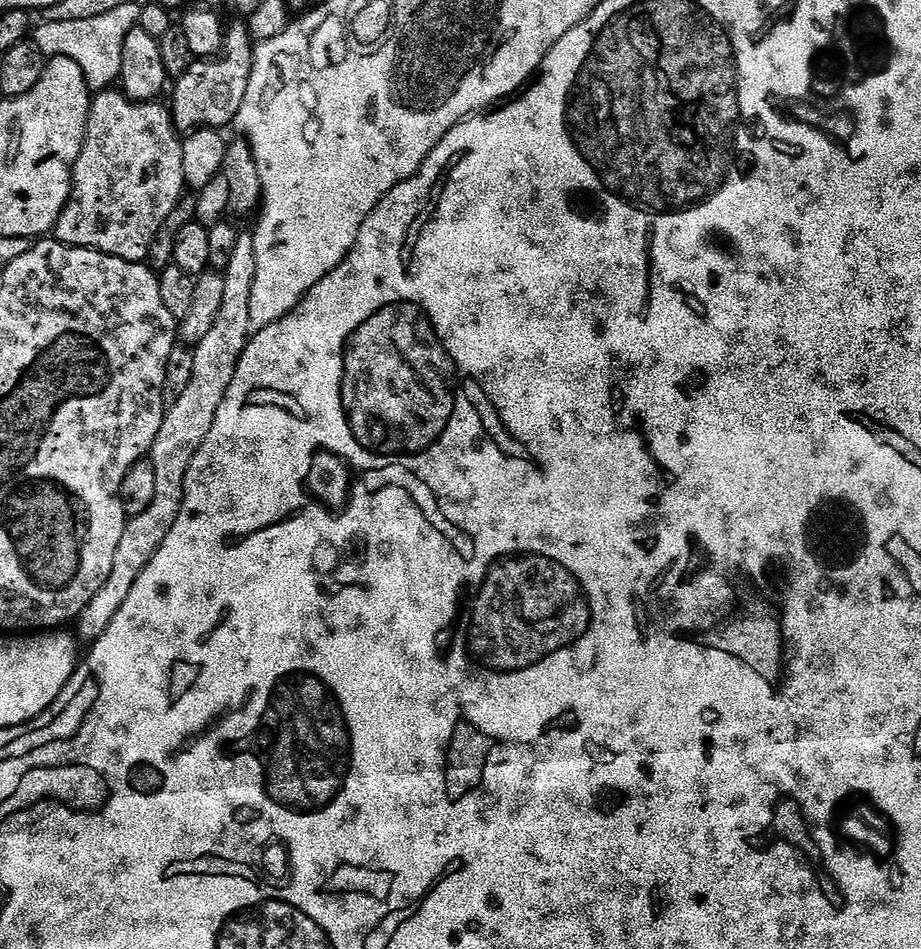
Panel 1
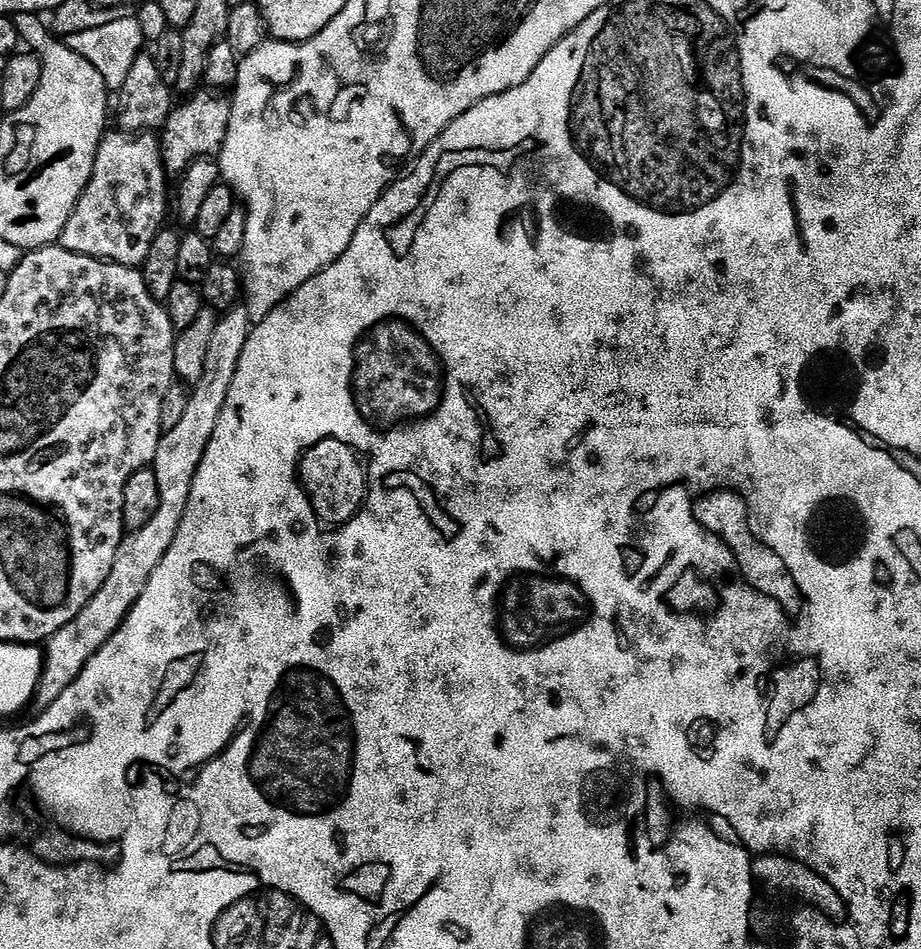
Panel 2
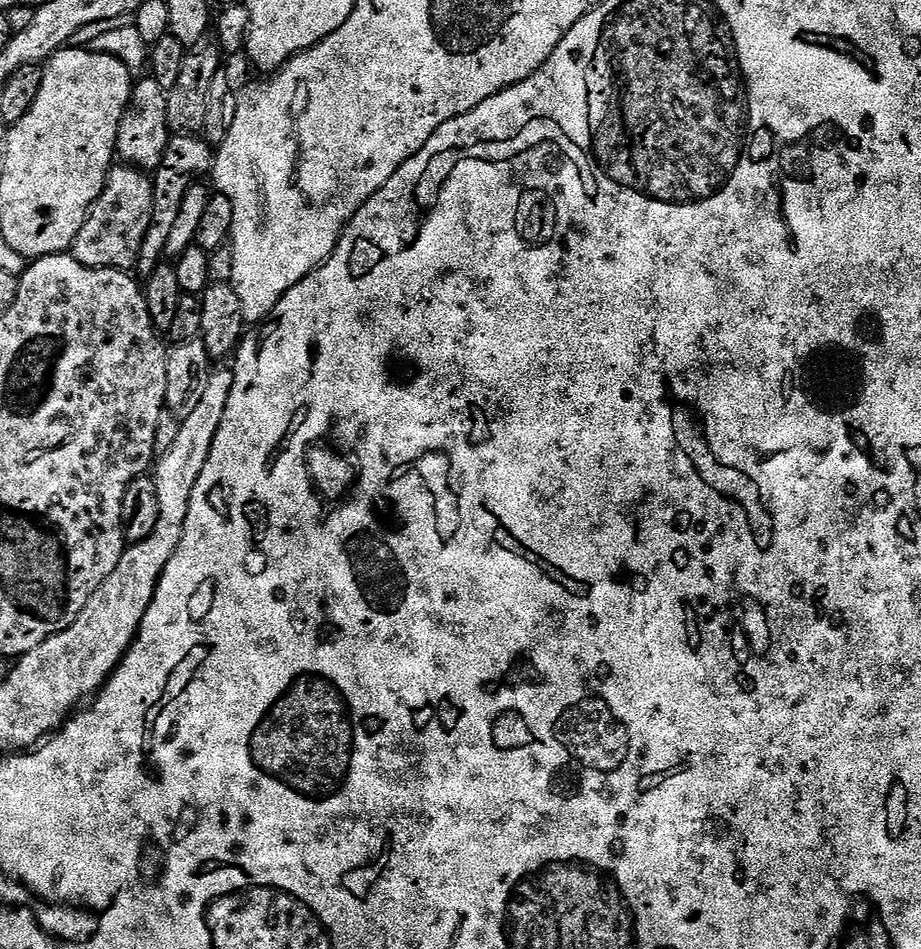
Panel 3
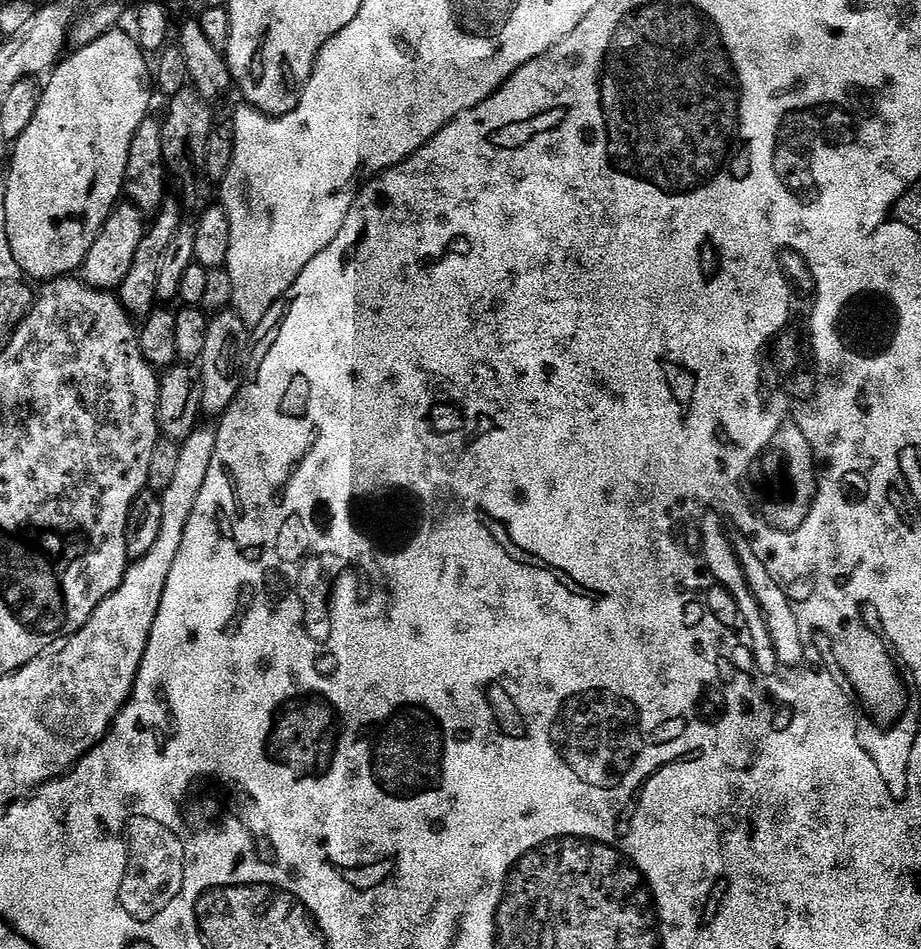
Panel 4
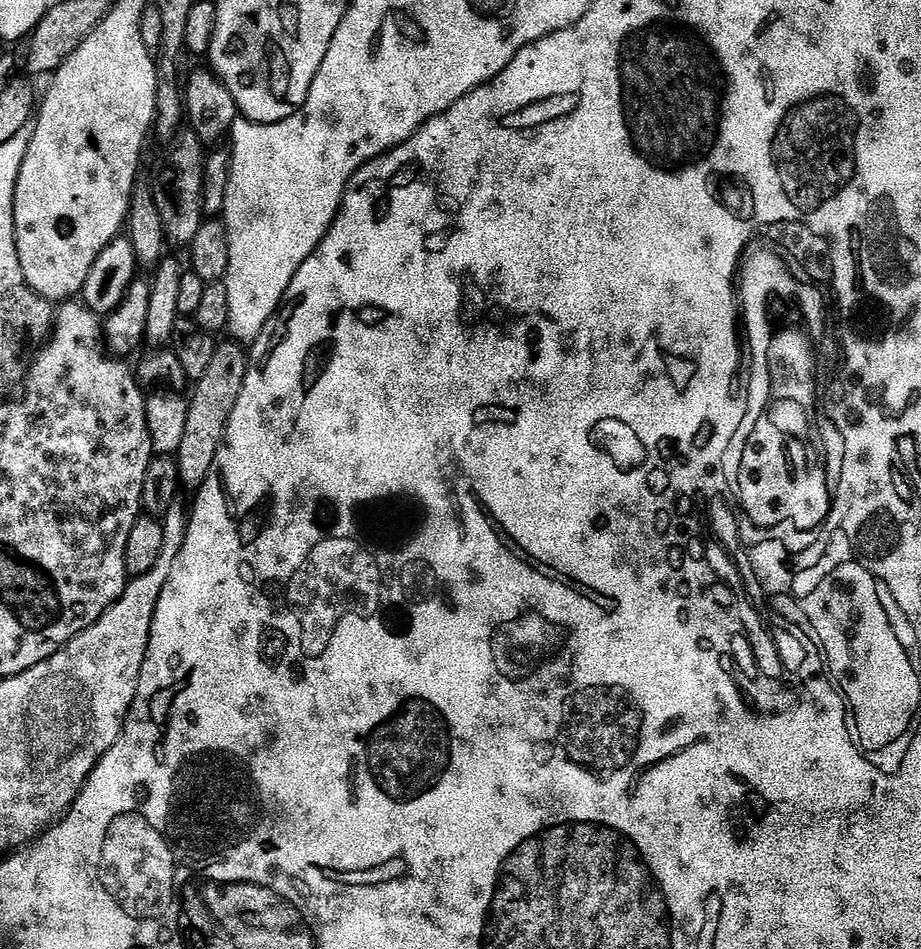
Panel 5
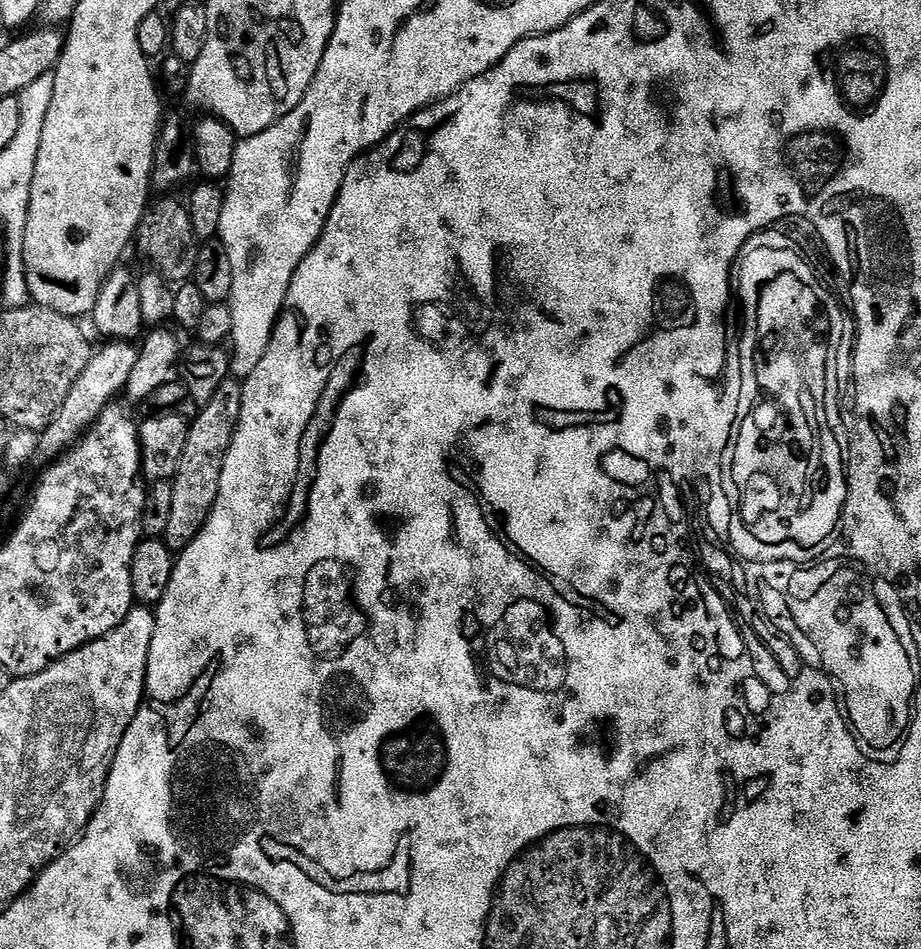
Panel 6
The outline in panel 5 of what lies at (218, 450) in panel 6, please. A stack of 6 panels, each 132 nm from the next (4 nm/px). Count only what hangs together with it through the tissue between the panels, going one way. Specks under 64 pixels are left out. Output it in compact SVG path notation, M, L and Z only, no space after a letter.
M217 343L216 353L210 362L210 370L201 380L195 381L191 389L193 392L188 400L186 435L183 436L182 446L176 451L174 457L180 483L185 489L198 490L206 482L214 466L214 458L224 442L230 414L234 414L234 402L238 402L238 394L242 394L242 386L246 382L250 363L249 353L247 351L244 353L239 343L227 343Z

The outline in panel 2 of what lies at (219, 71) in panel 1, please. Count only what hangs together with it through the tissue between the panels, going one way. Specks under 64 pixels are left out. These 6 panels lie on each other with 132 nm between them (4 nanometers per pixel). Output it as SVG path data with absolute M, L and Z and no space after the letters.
M197 90L173 107L164 127L159 129L162 162L169 177L179 178L195 160L219 157L230 126L232 102L227 95L212 90Z

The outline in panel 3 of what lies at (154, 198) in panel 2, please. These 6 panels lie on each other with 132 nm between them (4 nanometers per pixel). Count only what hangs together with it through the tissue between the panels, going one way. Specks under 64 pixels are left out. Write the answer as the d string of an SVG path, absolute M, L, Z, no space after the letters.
M113 167L108 173L102 194L92 203L82 230L73 242L70 254L86 268L128 270L140 256L142 238L150 224L152 181L139 168Z

